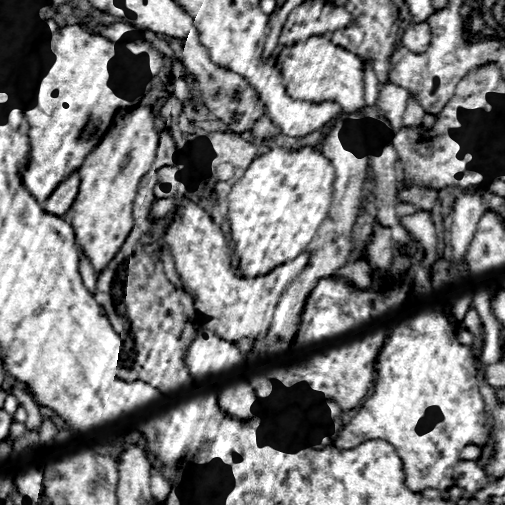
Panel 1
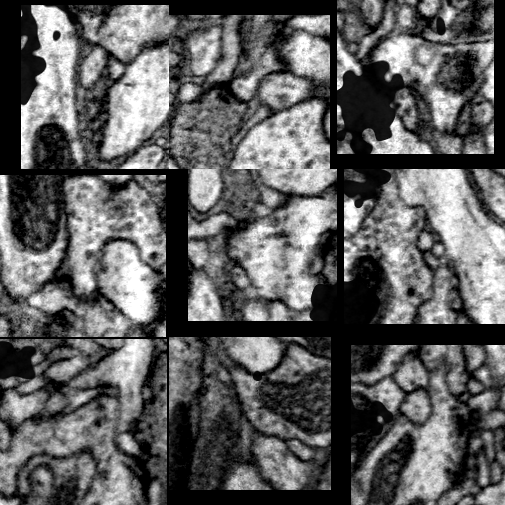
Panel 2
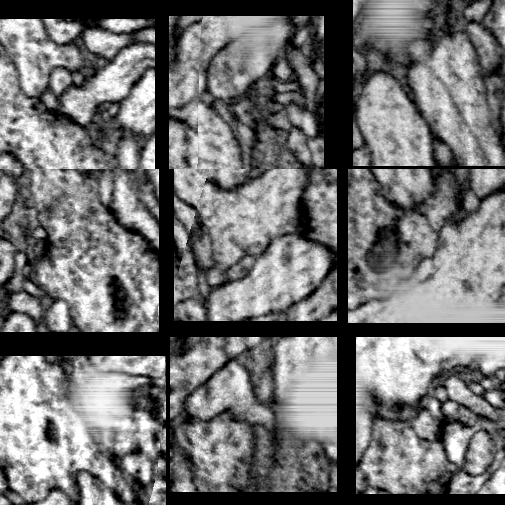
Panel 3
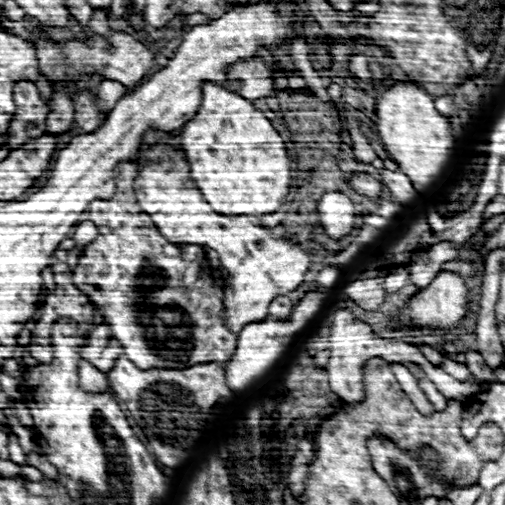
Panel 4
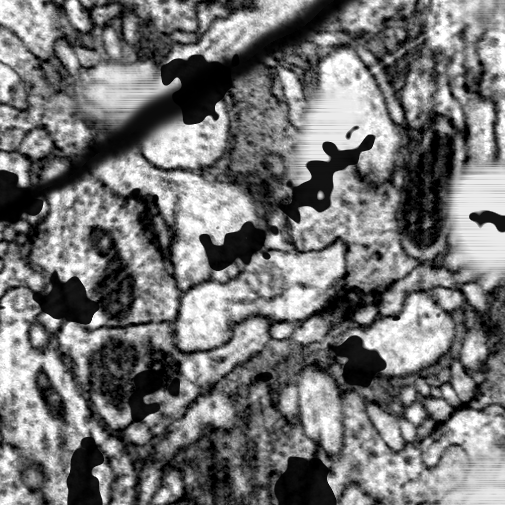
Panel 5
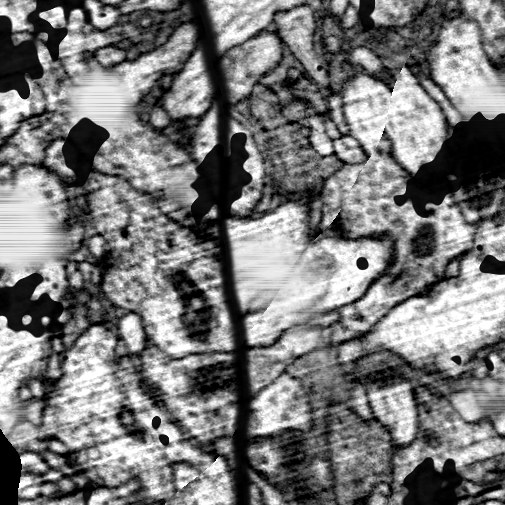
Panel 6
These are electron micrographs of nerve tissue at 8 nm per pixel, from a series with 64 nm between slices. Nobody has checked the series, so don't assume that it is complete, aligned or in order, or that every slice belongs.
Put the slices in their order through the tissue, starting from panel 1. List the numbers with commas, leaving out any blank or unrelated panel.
1, 3, 6, 5, 4, 2

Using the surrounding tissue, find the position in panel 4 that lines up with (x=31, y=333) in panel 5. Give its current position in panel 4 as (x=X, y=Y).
(x=83, y=364)

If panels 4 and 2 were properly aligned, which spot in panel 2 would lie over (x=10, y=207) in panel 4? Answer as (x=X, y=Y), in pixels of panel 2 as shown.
(x=502, y=227)

